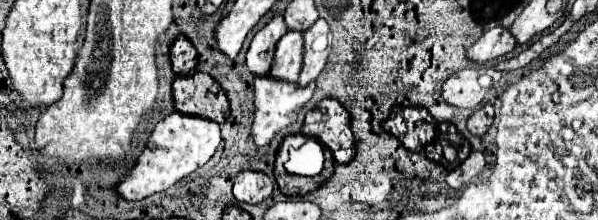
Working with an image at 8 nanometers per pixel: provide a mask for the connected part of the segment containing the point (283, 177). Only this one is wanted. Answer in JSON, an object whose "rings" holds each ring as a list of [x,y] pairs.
{"rings":[[[282,144],[280,152],[276,154],[276,164],[274,164],[274,178],[276,178],[276,184],[280,188],[282,194],[286,196],[304,196],[312,190],[316,190],[318,186],[322,186],[326,182],[326,178],[330,176],[332,172],[332,166],[334,166],[334,158],[332,158],[332,152],[326,150],[326,164],[324,164],[324,170],[318,174],[318,176],[296,176],[296,174],[288,174],[284,170],[284,160],[286,160],[286,144]]]}

